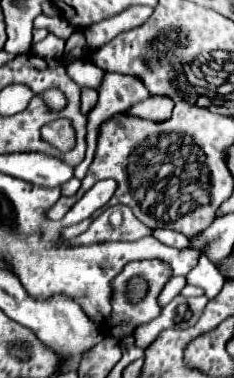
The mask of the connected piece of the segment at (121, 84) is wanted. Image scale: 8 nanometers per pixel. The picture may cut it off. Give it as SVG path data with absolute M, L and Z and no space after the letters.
M106 72L98 90L98 102L92 108L92 112L88 112L88 140L86 140L86 158L74 168L74 176L78 180L82 180L86 176L86 170L94 158L94 150L96 150L96 138L98 138L98 126L108 120L110 116L118 114L118 112L126 112L128 108L132 108L134 104L146 100L150 96L150 92L146 90L146 86L128 74L116 74L116 72Z

